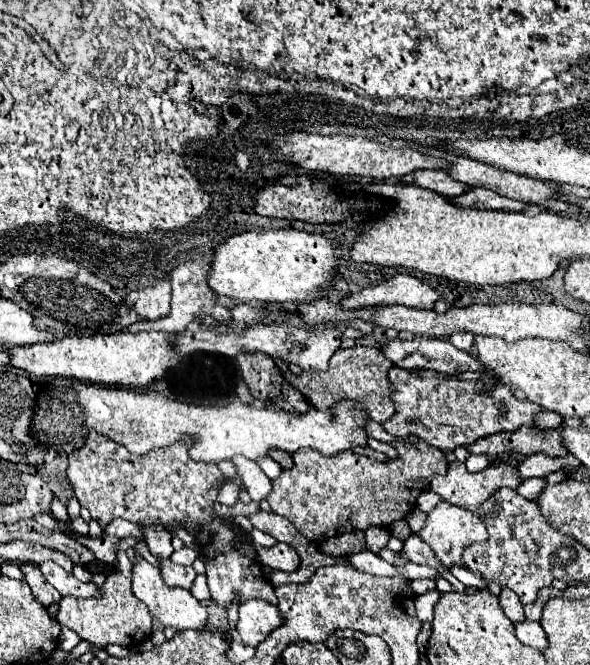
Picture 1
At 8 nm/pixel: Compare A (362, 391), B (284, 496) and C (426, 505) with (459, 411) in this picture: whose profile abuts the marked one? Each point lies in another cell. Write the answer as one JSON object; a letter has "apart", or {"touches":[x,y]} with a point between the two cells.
{"A":{"touches":[389,396]},"B":{"touches":[431,445]},"C":"apart"}

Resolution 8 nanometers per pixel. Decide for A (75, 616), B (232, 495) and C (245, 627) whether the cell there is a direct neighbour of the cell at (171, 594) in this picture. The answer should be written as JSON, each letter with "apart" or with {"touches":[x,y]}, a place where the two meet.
{"A":{"touches":[137,597]},"B":"apart","C":"apart"}

